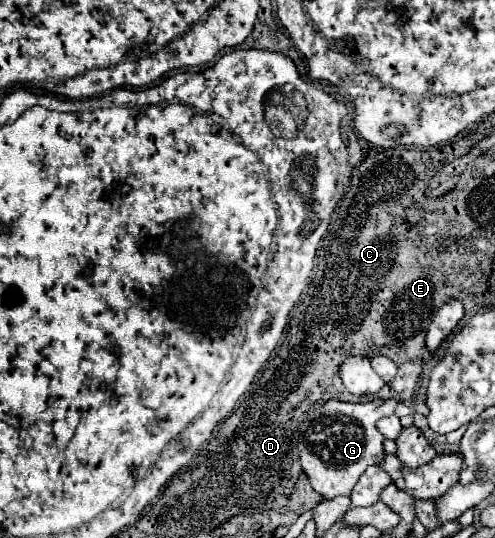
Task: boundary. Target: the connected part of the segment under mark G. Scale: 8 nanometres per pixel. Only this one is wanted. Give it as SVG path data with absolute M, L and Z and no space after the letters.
M330 399L304 419L298 443L300 463L316 493L324 499L334 499L338 495L348 497L366 467L382 463L386 437L378 431L376 421L396 415L396 407L396 399L376 399L368 403L342 403Z

